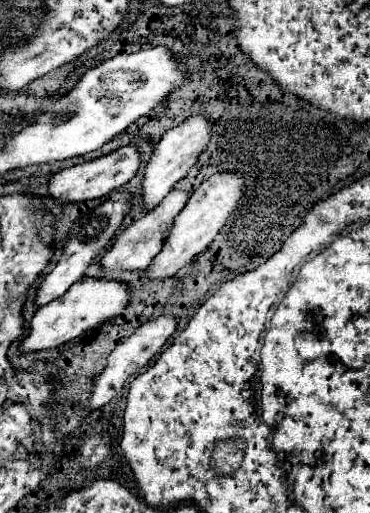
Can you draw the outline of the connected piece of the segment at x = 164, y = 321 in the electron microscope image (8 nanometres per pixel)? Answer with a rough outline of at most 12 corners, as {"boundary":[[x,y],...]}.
{"boundary":[[173,313],[143,323],[107,357],[91,409],[107,405],[175,333]]}

